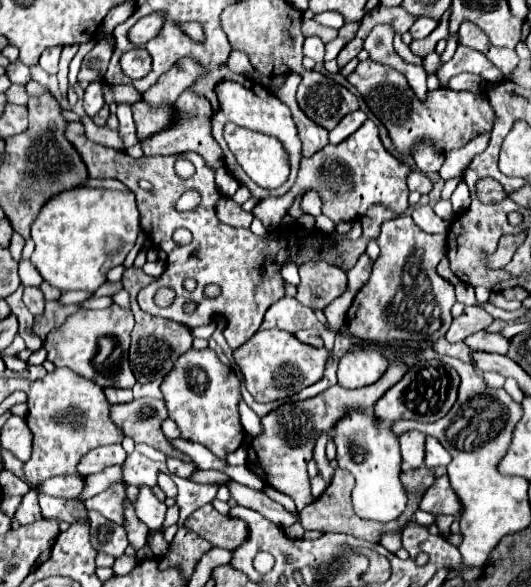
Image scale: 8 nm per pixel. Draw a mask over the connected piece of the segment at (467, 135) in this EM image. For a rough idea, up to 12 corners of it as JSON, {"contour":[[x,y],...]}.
{"contour":[[373,60],[347,80],[411,154],[449,152],[491,132],[485,94],[437,88],[421,102]]}

